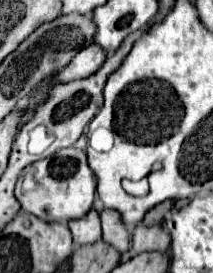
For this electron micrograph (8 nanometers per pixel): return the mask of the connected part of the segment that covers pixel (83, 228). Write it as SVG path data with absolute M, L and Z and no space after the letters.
M92 209L86 217L78 219L78 221L70 221L68 229L72 231L72 239L76 247L84 247L84 245L94 245L100 239L100 217L98 213Z

